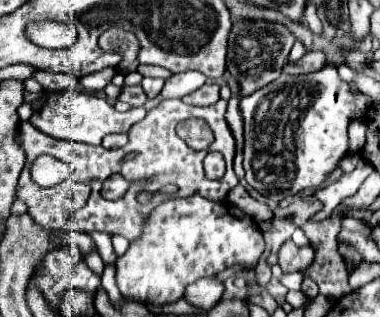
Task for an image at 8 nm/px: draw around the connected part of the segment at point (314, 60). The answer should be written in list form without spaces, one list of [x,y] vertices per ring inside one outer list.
[[[311,51],[307,55],[303,55],[301,59],[297,61],[289,61],[285,63],[285,73],[291,73],[291,75],[301,75],[301,73],[311,73],[311,71],[317,71],[321,67],[325,67],[325,53],[323,51]]]

